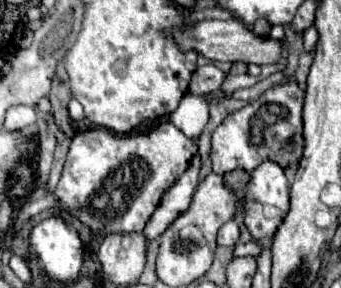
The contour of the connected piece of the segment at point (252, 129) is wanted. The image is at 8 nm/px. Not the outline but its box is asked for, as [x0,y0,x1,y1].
[211,80,305,176]

